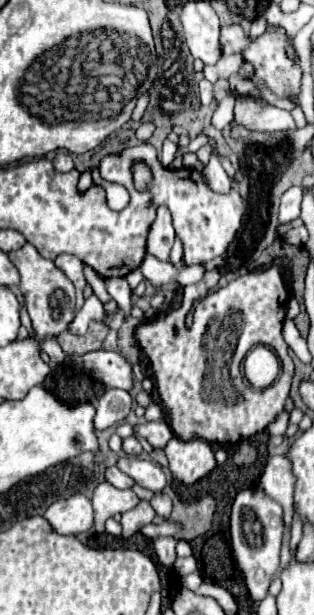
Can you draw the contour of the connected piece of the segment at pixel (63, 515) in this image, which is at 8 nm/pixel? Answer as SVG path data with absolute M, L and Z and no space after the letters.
M82 494L62 498L48 506L44 518L58 534L80 534L94 524L92 502Z

